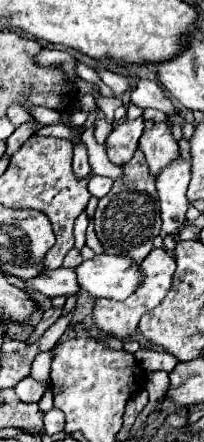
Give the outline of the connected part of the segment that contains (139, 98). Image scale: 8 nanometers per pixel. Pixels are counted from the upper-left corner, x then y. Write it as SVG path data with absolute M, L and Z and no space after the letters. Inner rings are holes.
M139 80L137 88L131 92L131 102L139 108L155 108L165 112L167 116L177 116L169 98L165 98L161 86L151 80Z

